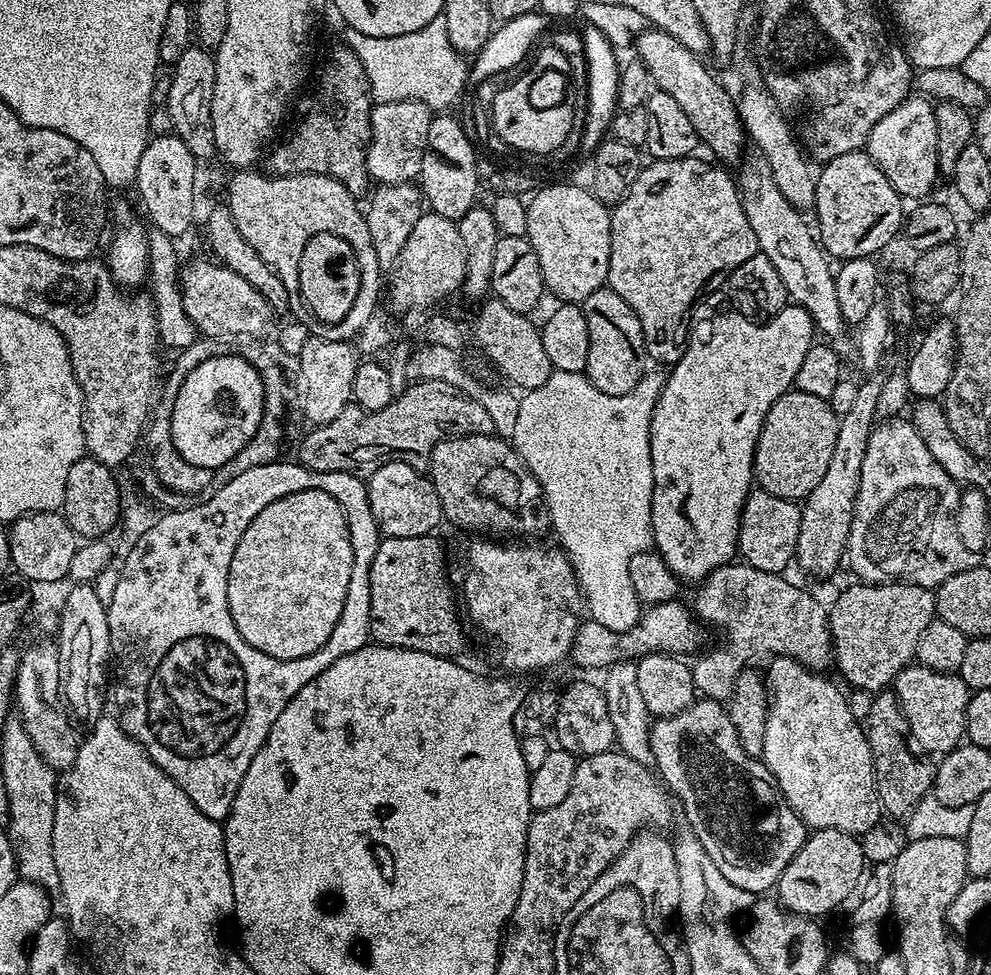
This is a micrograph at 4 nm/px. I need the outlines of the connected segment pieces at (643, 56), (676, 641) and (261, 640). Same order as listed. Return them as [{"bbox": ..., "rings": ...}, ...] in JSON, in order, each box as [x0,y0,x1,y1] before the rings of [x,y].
[{"bbox":[634,27,746,166],"rings":[[[649,27],[641,32],[634,41],[635,48],[635,55],[650,70],[653,85],[659,91],[670,94],[670,98],[674,98],[674,102],[678,102],[678,106],[686,110],[686,118],[690,118],[703,147],[705,144],[717,156],[717,161],[728,166],[732,166],[732,163],[735,165],[744,152],[746,131],[743,122],[740,121],[733,93],[731,96],[712,77],[711,70],[700,61],[703,59],[697,53],[686,50],[686,46],[678,42],[678,38],[666,34],[660,28]]]},{"bbox":[571,599,703,670],"rings":[[[679,599],[666,603],[649,605],[640,615],[638,622],[628,631],[616,632],[601,626],[591,618],[585,619],[575,634],[571,646],[571,663],[590,670],[606,670],[613,664],[643,659],[650,653],[662,652],[667,655],[690,656],[703,649],[703,625],[695,613]]]},{"bbox":[227,490,353,660],"rings":[[[304,490],[266,506],[239,539],[227,575],[227,605],[250,646],[279,660],[305,657],[330,636],[345,606],[353,546],[344,511],[330,494]]]}]

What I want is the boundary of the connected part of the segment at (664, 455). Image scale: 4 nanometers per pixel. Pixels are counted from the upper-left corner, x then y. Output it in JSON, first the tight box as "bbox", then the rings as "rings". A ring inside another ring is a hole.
{"bbox":[650,303,814,581],"rings":[[[789,303],[781,312],[773,312],[767,319],[765,324],[755,324],[754,321],[747,320],[747,315],[741,314],[741,316],[728,316],[728,320],[716,320],[716,324],[708,324],[708,336],[704,336],[700,344],[689,344],[692,352],[684,352],[680,361],[671,365],[666,386],[652,411],[650,422],[650,458],[654,470],[652,542],[677,581],[705,580],[716,568],[733,563],[737,559],[740,547],[740,515],[748,493],[754,488],[754,454],[758,434],[762,430],[762,422],[766,422],[766,414],[770,414],[770,406],[778,402],[778,398],[782,398],[782,394],[786,394],[795,385],[798,366],[802,366],[802,358],[806,358],[806,354],[812,349],[814,325],[808,311],[800,305]]]}

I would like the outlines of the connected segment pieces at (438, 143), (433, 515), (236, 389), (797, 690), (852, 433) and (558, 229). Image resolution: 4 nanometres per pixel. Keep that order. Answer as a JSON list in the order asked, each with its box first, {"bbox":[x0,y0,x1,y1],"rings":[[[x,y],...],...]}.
[{"bbox":[418,114,482,222],"rings":[[[448,114],[433,115],[430,122],[428,146],[422,158],[418,187],[431,211],[442,214],[442,218],[459,222],[466,210],[475,208],[478,204],[476,191],[481,191],[482,188],[476,173],[478,153],[472,145],[474,140],[469,129],[467,128],[467,132],[454,117],[444,115]]]},{"bbox":[367,462,444,538],"rings":[[[386,462],[367,477],[370,510],[378,522],[381,537],[414,538],[435,533],[444,520],[444,511],[438,502],[431,479],[421,469],[406,462]]]},{"bbox":[173,354,264,470],"rings":[[[229,354],[220,357],[210,358],[209,361],[202,362],[190,370],[190,374],[186,375],[186,380],[178,392],[178,398],[175,399],[173,412],[173,440],[174,446],[177,447],[178,454],[186,460],[186,462],[194,466],[219,470],[223,464],[228,464],[239,457],[240,451],[246,446],[246,442],[250,442],[250,438],[258,430],[258,426],[262,422],[262,410],[264,409],[264,387],[262,386],[262,378],[258,374],[258,370],[250,362],[244,360],[243,355]]]},{"bbox":[763,657,882,834],"rings":[[[775,657],[766,671],[771,693],[766,718],[766,742],[763,761],[782,790],[786,802],[802,817],[809,829],[833,828],[853,834],[869,832],[882,816],[876,798],[876,779],[868,737],[852,713],[848,700],[827,680],[827,675],[813,672],[796,660]]]},{"bbox":[795,372,887,576],"rings":[[[880,372],[869,373],[864,382],[857,385],[853,405],[840,417],[838,442],[834,442],[834,454],[830,466],[822,474],[822,482],[814,486],[802,504],[802,526],[798,534],[795,563],[812,576],[828,576],[846,556],[848,535],[852,529],[852,515],[856,509],[856,495],[860,485],[862,458],[866,458],[868,439],[876,424],[878,398],[887,377]]]},{"bbox":[528,183,612,302],"rings":[[[549,183],[531,193],[528,205],[528,241],[538,254],[538,266],[542,266],[542,278],[545,289],[564,302],[582,302],[594,290],[605,287],[610,266],[610,226],[612,217],[609,209],[587,187],[579,188],[576,184]]]}]

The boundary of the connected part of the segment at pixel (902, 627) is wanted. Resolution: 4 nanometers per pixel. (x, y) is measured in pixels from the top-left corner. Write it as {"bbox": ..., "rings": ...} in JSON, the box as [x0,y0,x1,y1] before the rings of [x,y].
{"bbox":[828,582,937,694],"rings":[[[852,582],[852,585],[841,594],[836,600],[836,605],[831,605],[830,615],[828,618],[828,628],[832,632],[832,646],[834,649],[834,660],[840,664],[840,672],[853,684],[856,688],[861,688],[867,694],[875,694],[881,690],[887,689],[889,685],[896,679],[896,675],[903,668],[909,667],[916,660],[916,651],[918,650],[918,642],[922,638],[922,634],[926,634],[926,628],[932,624],[932,621],[937,619],[936,614],[936,593],[933,589],[923,588],[917,584],[902,584],[893,582],[891,584],[866,584],[863,582]]]}

